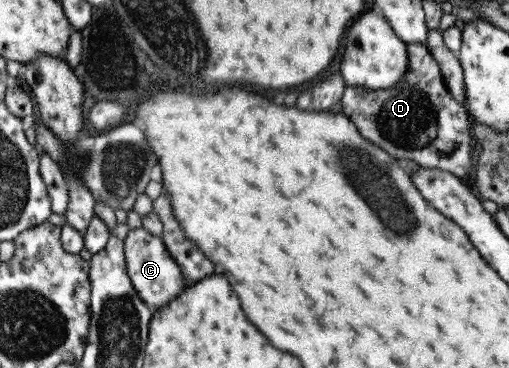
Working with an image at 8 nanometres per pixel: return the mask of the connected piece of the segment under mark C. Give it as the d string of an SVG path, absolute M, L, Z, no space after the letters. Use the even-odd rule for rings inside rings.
M142 227L127 232L123 241L123 255L130 284L138 298L154 311L174 300L181 290L192 283L183 278L179 266L167 252L162 239L158 235L149 234Z

